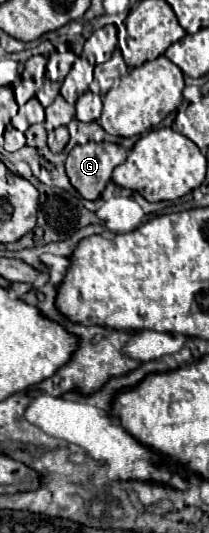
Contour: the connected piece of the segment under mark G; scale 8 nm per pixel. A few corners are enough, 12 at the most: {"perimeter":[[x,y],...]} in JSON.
{"perimeter":[[118,143],[76,145],[66,159],[70,183],[96,201],[126,161]]}

